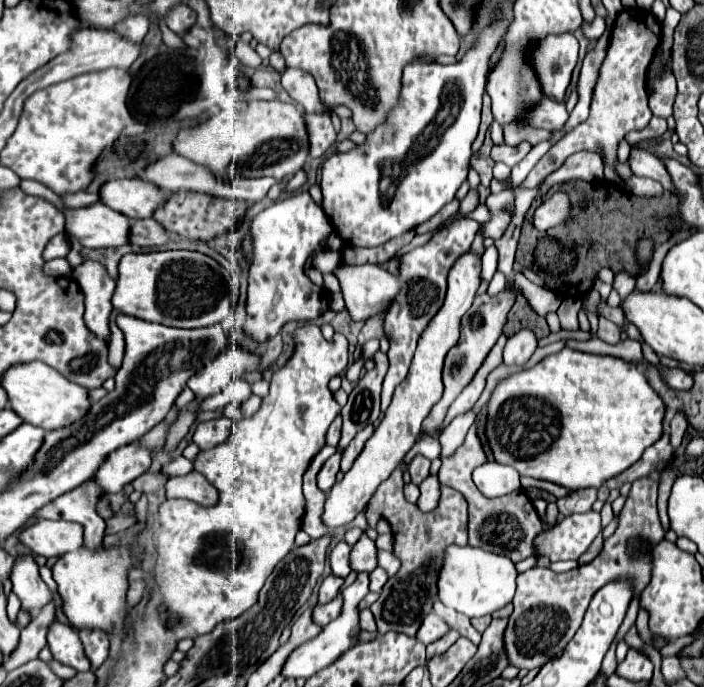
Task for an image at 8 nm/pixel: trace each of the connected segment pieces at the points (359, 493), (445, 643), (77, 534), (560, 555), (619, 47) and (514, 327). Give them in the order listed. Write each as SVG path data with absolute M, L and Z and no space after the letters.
M465 253L451 267L451 271L449 271L449 289L447 289L445 303L439 309L439 313L431 319L431 323L427 325L427 329L423 331L407 379L395 389L393 401L391 401L389 409L385 411L383 421L379 423L379 427L375 429L375 433L371 435L371 439L365 443L365 447L359 453L359 457L355 459L351 471L345 473L345 477L341 481L337 481L331 487L331 491L327 493L325 511L323 511L321 519L323 519L323 523L329 529L349 525L367 507L367 503L373 497L373 493L377 491L377 487L403 463L403 457L415 445L415 441L417 441L417 437L421 433L423 419L429 415L431 407L443 395L443 383L441 383L443 359L445 359L447 351L459 339L461 317L471 307L473 297L477 293L477 287L481 283L479 271L481 271L481 259L475 253Z
M449 631L449 635L441 637L437 643L431 643L427 645L427 659L431 659L433 655L443 655L461 635L457 635L457 631Z
M37 521L17 533L19 541L43 557L61 557L83 545L83 527L71 521Z
M595 511L577 513L565 517L553 529L537 535L533 547L539 557L549 557L551 561L579 559L591 545L591 541L601 531L601 517Z
M625 9L619 13L613 33L611 33L611 43L607 49L607 57L599 69L599 79L593 89L593 101L591 101L591 115L585 123L577 125L571 133L567 133L557 145L553 145L541 161L533 167L533 171L527 175L527 179L519 185L521 189L533 189L539 187L539 183L553 173L561 163L577 153L577 151L591 151L599 153L605 159L605 179L609 181L619 181L617 173L617 149L623 137L637 129L645 129L649 119L651 119L651 109L647 107L647 69L649 63L655 55L657 45L661 43L661 23L657 17L647 11L647 9Z
M517 291L517 297L515 297L515 303L513 303L509 315L507 315L507 323L505 323L503 333L505 333L507 337L511 337L511 335L515 335L519 329L523 329L523 327L535 331L539 339L543 339L543 337L549 335L549 327L547 327L545 319L539 317L539 315L531 309L529 301L525 299L525 295L523 295L521 291Z

